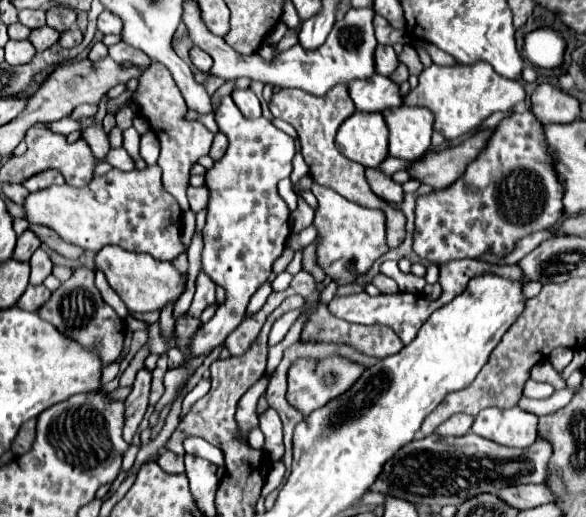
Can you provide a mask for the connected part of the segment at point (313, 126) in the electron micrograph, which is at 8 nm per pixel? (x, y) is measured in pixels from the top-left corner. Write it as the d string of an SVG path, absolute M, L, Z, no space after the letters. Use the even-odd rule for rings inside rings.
M335 86L325 96L313 96L303 90L279 90L273 94L273 98L269 102L269 110L275 118L289 122L297 130L297 136L301 142L301 154L309 166L311 178L317 184L339 192L341 196L345 196L347 200L351 200L355 204L361 204L367 208L379 208L385 212L385 216L387 216L387 244L389 244L389 248L397 248L405 238L403 212L399 208L387 206L381 198L373 196L369 182L365 180L365 174L363 174L365 168L361 164L351 162L349 158L341 156L341 152L335 148L335 134L337 134L339 126L351 116L351 112L355 112L355 104L347 92L347 86Z

